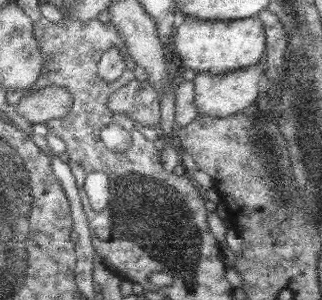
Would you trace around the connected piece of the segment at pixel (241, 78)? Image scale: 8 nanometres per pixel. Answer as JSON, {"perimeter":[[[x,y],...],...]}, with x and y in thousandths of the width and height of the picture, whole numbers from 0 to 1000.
{"perimeter":[[[820,197],[783,223],[736,230],[714,243],[683,250],[652,250],[646,243],[615,243],[596,267],[602,287],[602,343],[618,387],[658,393],[702,393],[752,373],[773,350],[783,350],[807,310],[801,270],[807,250],[823,243],[817,223]]]}

